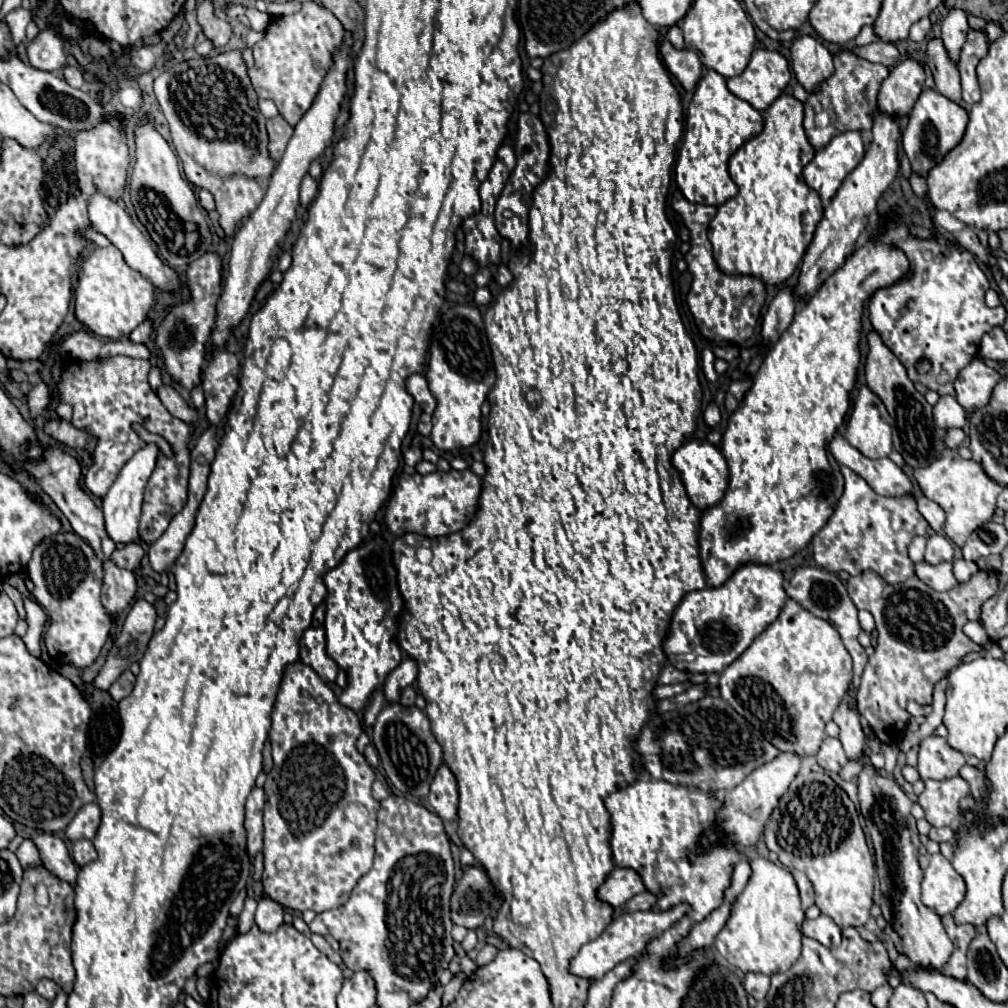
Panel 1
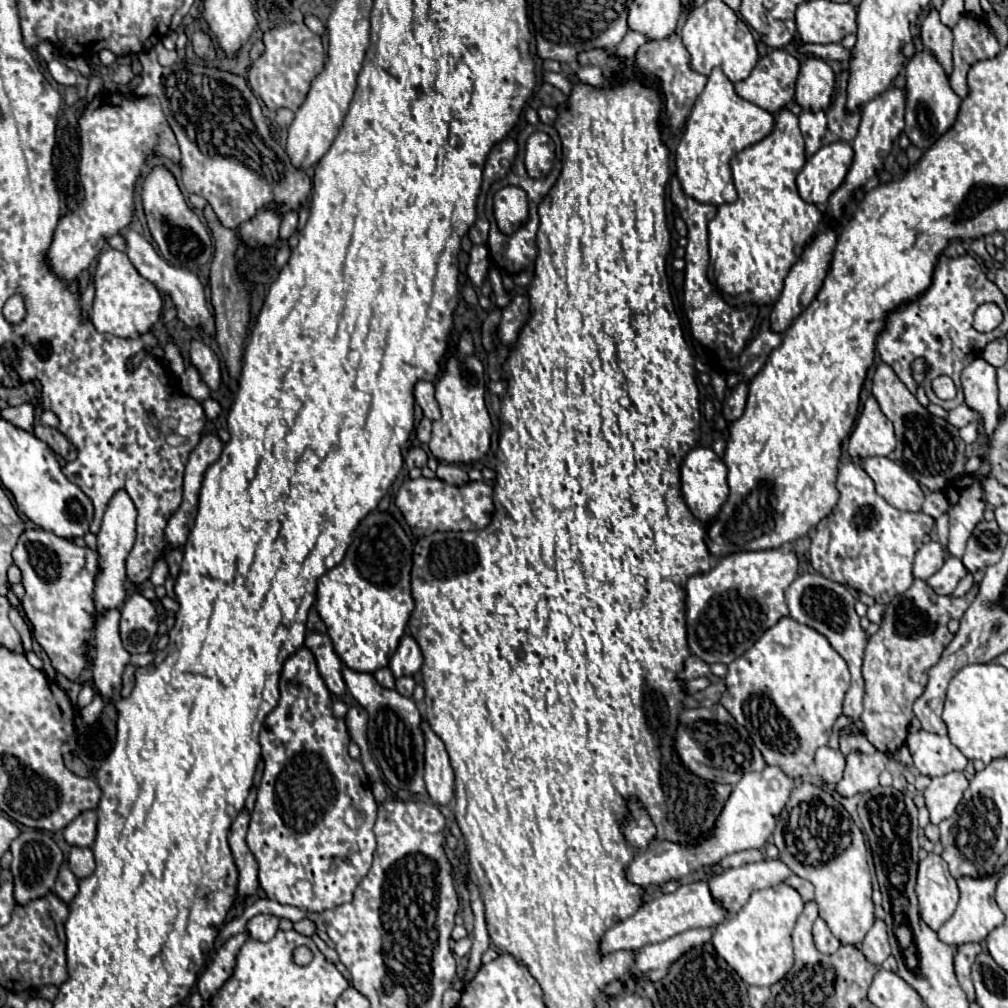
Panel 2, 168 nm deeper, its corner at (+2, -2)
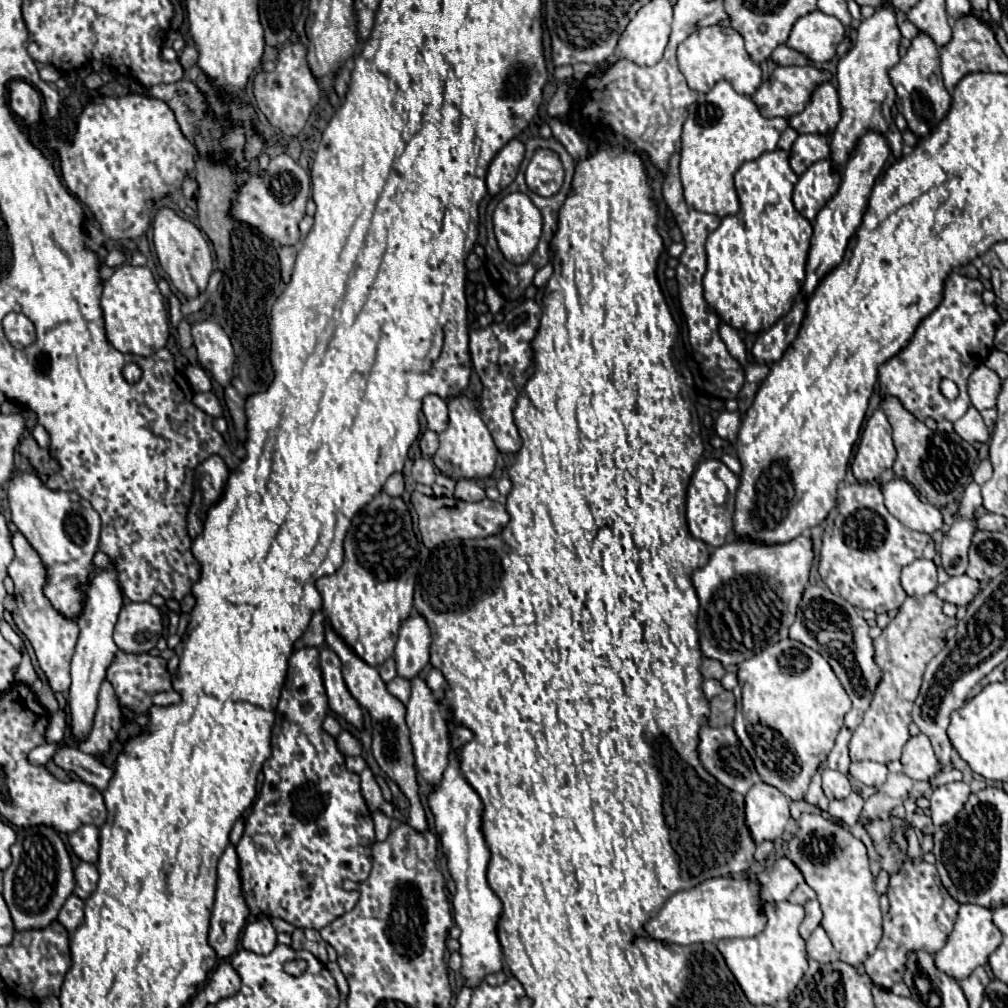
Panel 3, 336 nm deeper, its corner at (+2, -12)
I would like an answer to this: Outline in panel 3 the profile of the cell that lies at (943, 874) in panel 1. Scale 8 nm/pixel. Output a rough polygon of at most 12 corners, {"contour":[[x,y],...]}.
{"contour":[[936,866],[890,878],[884,934],[864,968],[902,980],[904,952],[936,954],[960,904]]}

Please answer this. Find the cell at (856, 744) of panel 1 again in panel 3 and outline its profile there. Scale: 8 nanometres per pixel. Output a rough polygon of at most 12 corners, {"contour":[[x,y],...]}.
{"contour":[[860,792],[830,802],[830,816],[846,826],[858,822],[864,800]]}

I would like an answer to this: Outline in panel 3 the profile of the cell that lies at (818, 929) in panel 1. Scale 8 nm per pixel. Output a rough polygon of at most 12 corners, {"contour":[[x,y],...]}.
{"contour":[[822,926],[806,942],[808,956],[820,964],[836,962],[832,942]]}

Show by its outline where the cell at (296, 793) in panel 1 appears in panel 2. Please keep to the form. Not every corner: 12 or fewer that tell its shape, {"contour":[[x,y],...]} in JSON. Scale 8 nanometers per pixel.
{"contour":[[314,654],[280,676],[246,844],[270,900],[350,902],[376,802]]}

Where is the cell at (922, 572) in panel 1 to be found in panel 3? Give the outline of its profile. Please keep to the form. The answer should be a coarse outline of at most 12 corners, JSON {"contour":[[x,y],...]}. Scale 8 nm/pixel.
{"contour":[[952,576],[936,588],[944,602],[964,606],[978,594],[970,576]]}

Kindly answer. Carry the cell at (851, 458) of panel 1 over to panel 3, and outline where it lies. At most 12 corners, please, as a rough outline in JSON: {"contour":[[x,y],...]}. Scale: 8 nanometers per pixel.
{"contour":[[904,478],[882,484],[884,504],[912,530],[942,528],[936,506],[920,500]]}

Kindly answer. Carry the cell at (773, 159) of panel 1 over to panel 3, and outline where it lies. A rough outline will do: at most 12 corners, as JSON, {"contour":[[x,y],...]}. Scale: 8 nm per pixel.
{"contour":[[788,150],[734,176],[708,236],[704,298],[760,332],[794,304],[812,224]]}

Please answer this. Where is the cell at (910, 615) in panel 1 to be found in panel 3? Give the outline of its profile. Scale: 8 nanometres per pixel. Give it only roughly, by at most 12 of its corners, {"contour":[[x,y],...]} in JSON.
{"contour":[[910,596],[874,640],[882,676],[850,758],[888,764],[910,740],[924,668],[958,624]]}

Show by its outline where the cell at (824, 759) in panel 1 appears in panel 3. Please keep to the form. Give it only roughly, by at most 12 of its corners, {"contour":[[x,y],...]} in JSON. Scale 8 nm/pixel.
{"contour":[[824,768],[822,790],[846,798],[852,786],[846,774]]}

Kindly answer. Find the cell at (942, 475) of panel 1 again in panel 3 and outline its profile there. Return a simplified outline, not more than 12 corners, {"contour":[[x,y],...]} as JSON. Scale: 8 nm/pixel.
{"contour":[[956,520],[940,548],[950,576],[964,574],[972,520]]}

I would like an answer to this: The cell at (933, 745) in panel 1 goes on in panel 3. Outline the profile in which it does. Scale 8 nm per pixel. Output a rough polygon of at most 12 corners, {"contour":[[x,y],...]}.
{"contour":[[922,734],[904,744],[902,766],[912,780],[930,780],[942,770]]}

